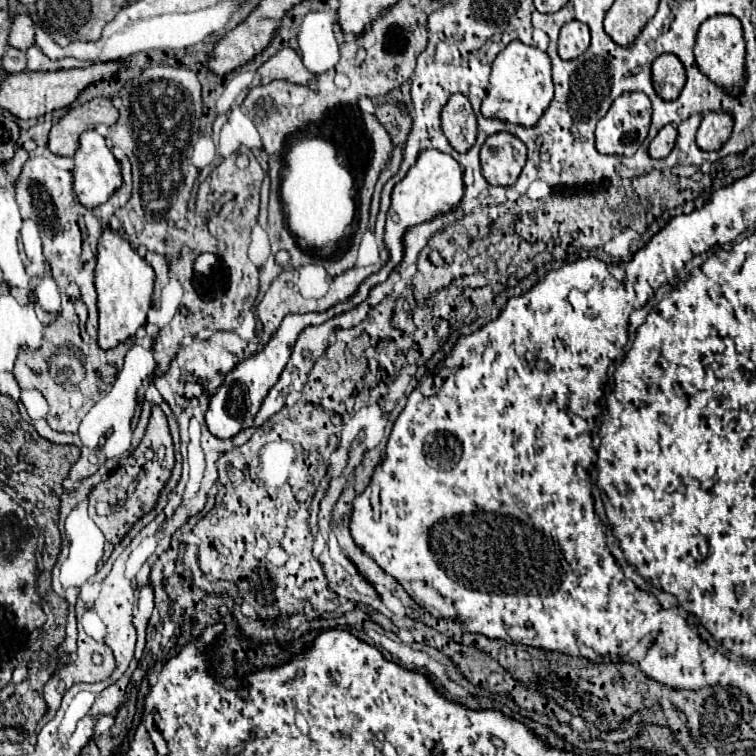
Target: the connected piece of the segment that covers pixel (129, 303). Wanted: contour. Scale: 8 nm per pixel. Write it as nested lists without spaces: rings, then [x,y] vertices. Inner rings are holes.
[[[103,228],[97,242],[97,266],[95,266],[95,288],[97,288],[97,310],[99,310],[99,346],[103,350],[115,348],[119,342],[135,336],[147,320],[151,308],[155,272],[137,254],[137,250],[115,230]]]

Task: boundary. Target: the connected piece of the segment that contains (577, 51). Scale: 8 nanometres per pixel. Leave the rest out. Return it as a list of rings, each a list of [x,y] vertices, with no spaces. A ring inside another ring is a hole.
[[[571,20],[561,26],[559,32],[559,56],[563,60],[571,60],[581,56],[589,46],[589,28],[579,20]]]

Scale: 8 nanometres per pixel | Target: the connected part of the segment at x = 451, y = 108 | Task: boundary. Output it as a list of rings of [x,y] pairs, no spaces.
[[[453,94],[441,110],[441,128],[457,152],[467,152],[477,138],[477,116],[463,94]]]

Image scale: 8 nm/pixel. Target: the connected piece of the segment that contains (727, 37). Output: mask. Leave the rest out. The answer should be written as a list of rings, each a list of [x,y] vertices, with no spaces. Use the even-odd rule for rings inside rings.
[[[717,14],[707,18],[695,38],[695,60],[699,70],[709,76],[715,84],[725,88],[731,94],[737,94],[745,82],[745,38],[741,22],[731,14]]]

